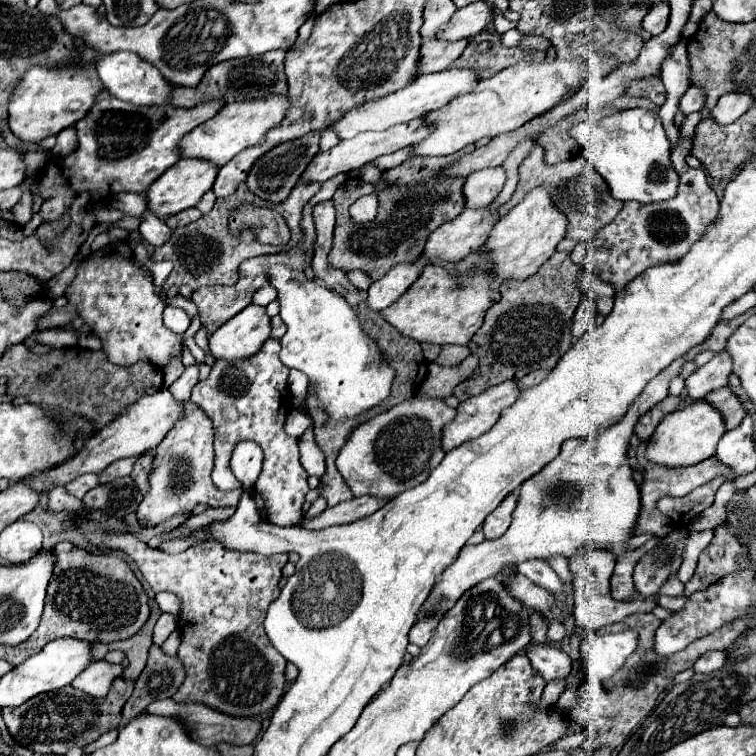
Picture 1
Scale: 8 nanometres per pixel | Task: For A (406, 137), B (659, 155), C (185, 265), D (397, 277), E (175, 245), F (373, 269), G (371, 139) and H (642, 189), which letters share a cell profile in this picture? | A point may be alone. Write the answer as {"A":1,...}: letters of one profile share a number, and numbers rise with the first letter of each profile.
{"A":1,"B":2,"C":3,"D":4,"E":3,"F":5,"G":1,"H":2}

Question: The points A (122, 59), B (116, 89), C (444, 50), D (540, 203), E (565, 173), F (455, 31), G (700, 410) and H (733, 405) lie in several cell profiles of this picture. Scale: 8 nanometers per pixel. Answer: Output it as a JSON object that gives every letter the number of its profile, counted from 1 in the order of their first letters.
{"A":1,"B":1,"C":2,"D":3,"E":4,"F":5,"G":6,"H":7}

